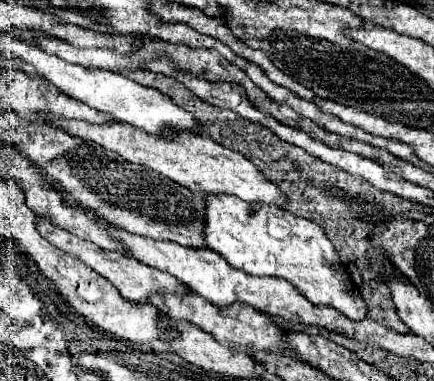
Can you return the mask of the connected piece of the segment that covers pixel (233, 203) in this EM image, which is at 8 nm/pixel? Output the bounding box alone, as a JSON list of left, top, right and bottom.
[203,195,367,319]

